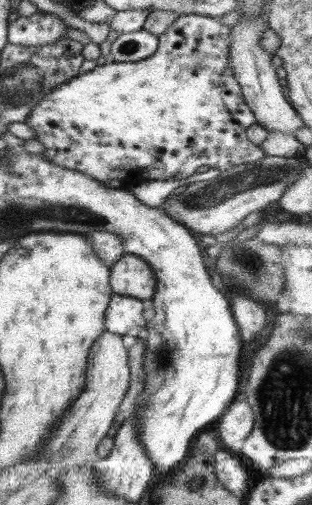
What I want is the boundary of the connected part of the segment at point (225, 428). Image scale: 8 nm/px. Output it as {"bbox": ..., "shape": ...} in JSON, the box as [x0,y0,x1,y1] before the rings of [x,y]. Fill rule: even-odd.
{"bbox":[218,401,253,451],"shape":[[[233,401],[218,421],[218,437],[222,439],[224,447],[238,451],[241,449],[244,438],[253,428],[253,413],[244,401]]]}

